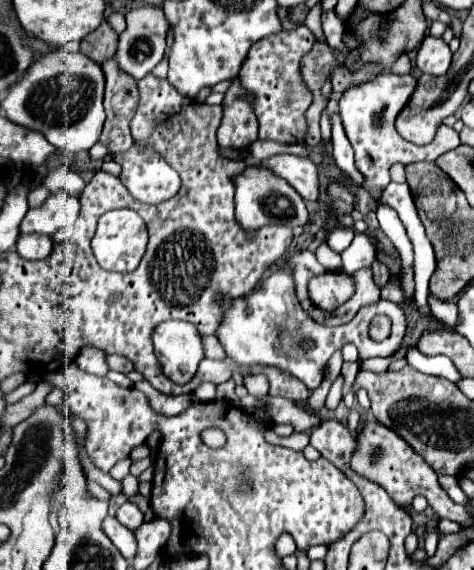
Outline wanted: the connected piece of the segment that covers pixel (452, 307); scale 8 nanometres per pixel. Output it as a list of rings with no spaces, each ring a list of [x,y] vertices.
[[[428,295],[428,305],[430,311],[436,315],[436,319],[440,319],[446,325],[454,325],[458,321],[458,309],[454,301],[440,301],[432,295]]]

